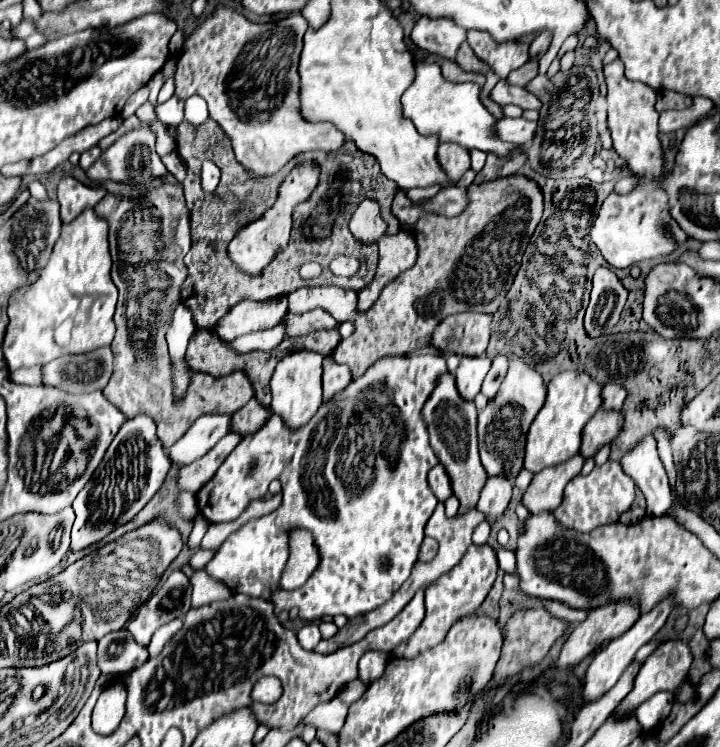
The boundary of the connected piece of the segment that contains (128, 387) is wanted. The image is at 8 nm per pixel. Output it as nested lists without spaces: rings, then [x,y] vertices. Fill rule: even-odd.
[[[160,183],[136,199],[108,193],[94,207],[94,211],[110,223],[110,253],[114,261],[112,279],[120,291],[114,315],[116,337],[112,341],[112,351],[116,355],[114,375],[104,387],[104,397],[114,403],[126,417],[134,417],[138,413],[150,415],[158,427],[158,439],[162,441],[164,449],[180,439],[180,435],[188,431],[196,417],[206,413],[234,413],[232,431],[240,433],[242,437],[256,433],[268,421],[272,411],[252,399],[254,391],[244,373],[232,373],[224,377],[194,373],[194,387],[188,387],[184,399],[176,401],[172,393],[172,365],[166,345],[166,331],[170,323],[168,307],[180,301],[180,287],[188,275],[184,257],[190,251],[190,217],[184,205],[182,185]],[[232,389],[236,391],[236,399],[232,397]]]

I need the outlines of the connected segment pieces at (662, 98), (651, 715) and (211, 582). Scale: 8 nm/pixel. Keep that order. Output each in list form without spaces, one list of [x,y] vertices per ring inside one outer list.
[[[662,91],[658,95],[656,109],[658,111],[666,111],[666,109],[686,109],[690,105],[692,105],[692,99],[690,97],[680,95],[680,93],[674,93],[674,91]]]
[[[656,693],[652,695],[648,701],[644,701],[638,709],[636,709],[636,717],[642,725],[644,731],[654,729],[656,725],[660,725],[668,715],[670,709],[674,705],[674,697],[672,693]]]
[[[198,570],[190,578],[192,585],[191,605],[200,607],[219,599],[231,596],[231,590],[222,582],[210,577],[205,570]]]

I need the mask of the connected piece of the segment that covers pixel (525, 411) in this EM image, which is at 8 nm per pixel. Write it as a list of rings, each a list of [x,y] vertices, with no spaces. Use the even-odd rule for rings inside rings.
[[[510,357],[508,375],[498,391],[498,395],[488,401],[488,407],[478,413],[478,447],[480,447],[480,461],[486,469],[488,477],[504,475],[514,479],[522,471],[524,463],[524,445],[526,433],[544,405],[546,385],[530,365],[524,363],[520,357]]]

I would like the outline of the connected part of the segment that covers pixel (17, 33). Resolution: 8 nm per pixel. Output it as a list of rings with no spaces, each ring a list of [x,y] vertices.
[[[21,21],[16,27],[11,28],[15,39],[25,40],[33,33],[38,33],[37,29],[29,21]]]

